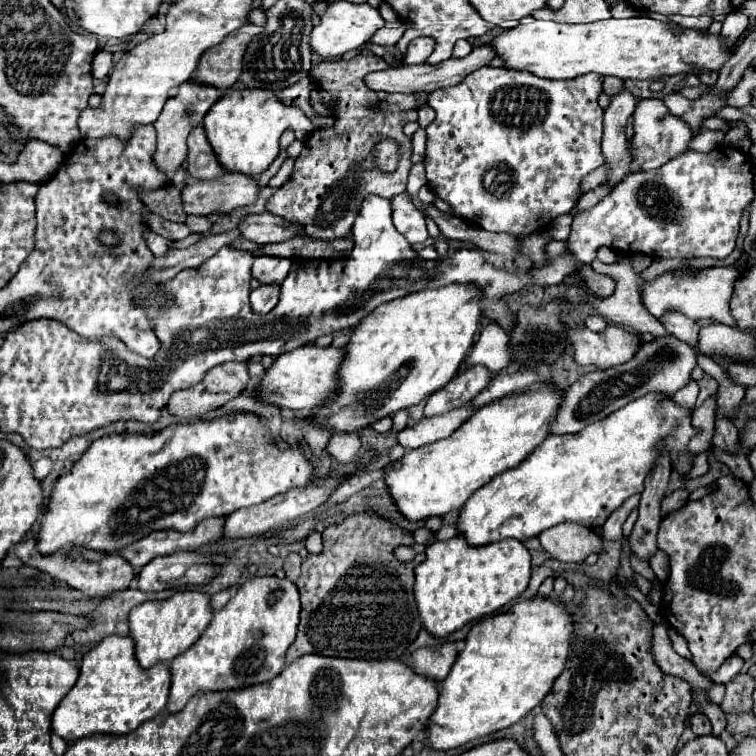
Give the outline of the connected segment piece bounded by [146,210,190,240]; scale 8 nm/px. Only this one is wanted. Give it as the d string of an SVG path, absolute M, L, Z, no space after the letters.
M146 210L146 218L150 218L150 230L168 238L168 240L182 240L186 236L190 236L190 228L186 224L174 224L174 222L168 222L152 212Z

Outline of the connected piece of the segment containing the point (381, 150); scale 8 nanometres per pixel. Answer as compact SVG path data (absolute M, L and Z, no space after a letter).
M384 140L384 142L378 144L378 150L376 150L376 162L378 162L378 166L380 166L384 172L394 170L398 158L400 158L400 150L398 150L398 144L396 144L396 142Z

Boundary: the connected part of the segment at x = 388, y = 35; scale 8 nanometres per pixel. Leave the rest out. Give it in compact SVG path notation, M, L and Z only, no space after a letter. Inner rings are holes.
M386 24L384 28L380 28L372 38L370 44L380 44L380 46L396 46L396 42L404 36L404 32L408 30L408 24Z

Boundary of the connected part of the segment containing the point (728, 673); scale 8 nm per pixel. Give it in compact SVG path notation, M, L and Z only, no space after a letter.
M732 656L732 658L728 658L728 660L710 676L710 680L720 682L720 684L726 684L726 682L730 682L730 680L742 670L742 666L744 666L744 660L742 660L740 656Z

